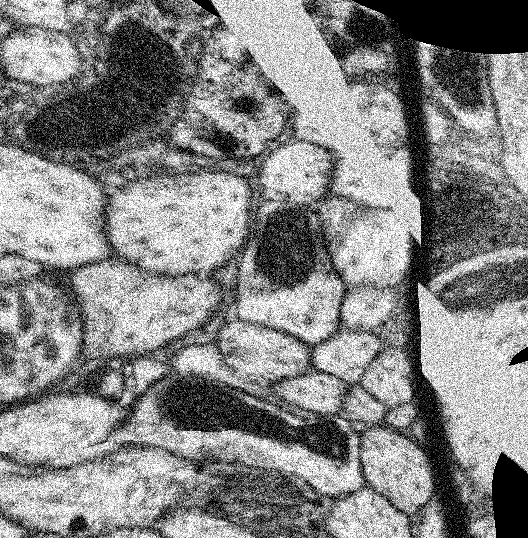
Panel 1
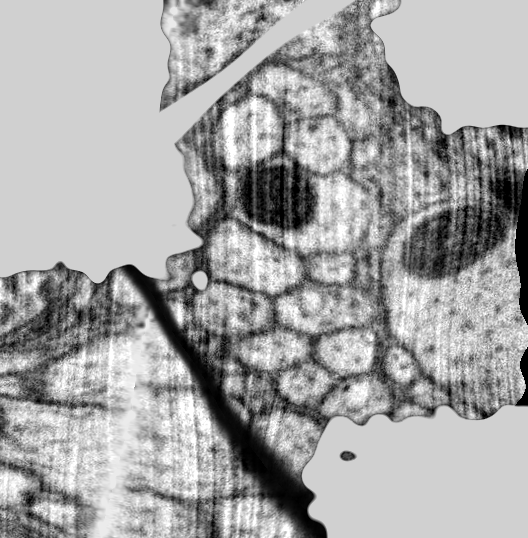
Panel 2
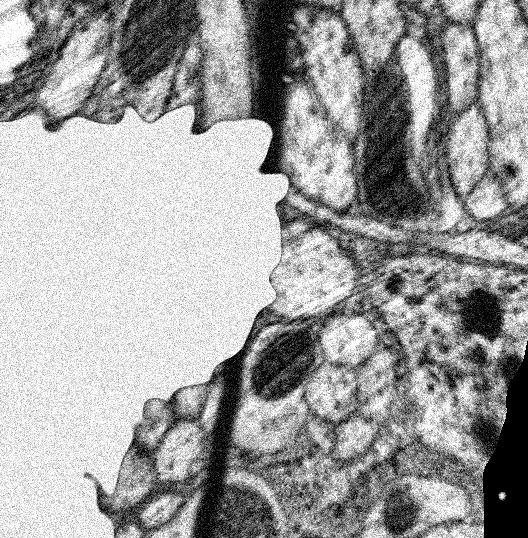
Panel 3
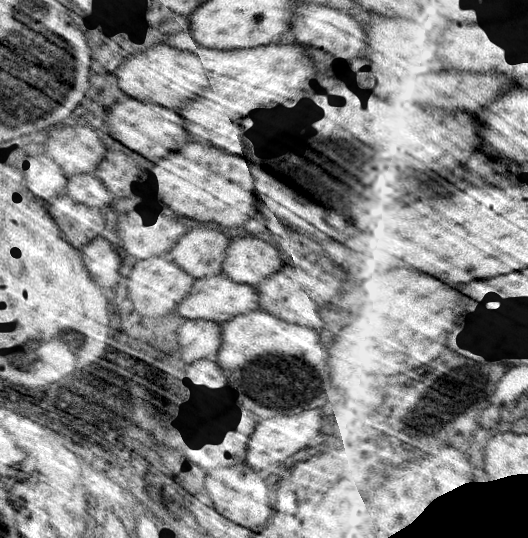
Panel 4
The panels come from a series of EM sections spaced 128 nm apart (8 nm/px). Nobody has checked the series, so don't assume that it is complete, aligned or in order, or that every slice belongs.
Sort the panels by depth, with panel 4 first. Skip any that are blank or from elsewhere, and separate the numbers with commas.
4, 1, 2, 3

